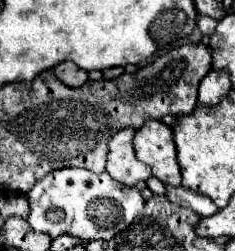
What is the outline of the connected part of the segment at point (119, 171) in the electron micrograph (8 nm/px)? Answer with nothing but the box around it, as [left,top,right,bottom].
[106,128,152,186]

